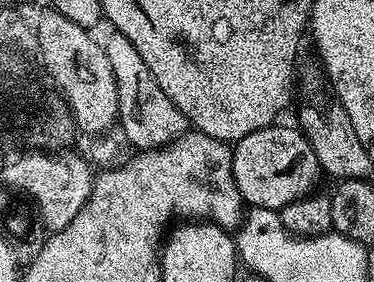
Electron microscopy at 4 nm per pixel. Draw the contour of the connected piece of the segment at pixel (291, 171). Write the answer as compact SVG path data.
M273 124L258 129L248 136L238 140L232 149L232 171L234 172L235 184L238 186L239 194L243 196L249 207L270 208L279 211L282 207L296 202L300 198L307 197L322 171L317 162L316 154L299 127L280 126Z

